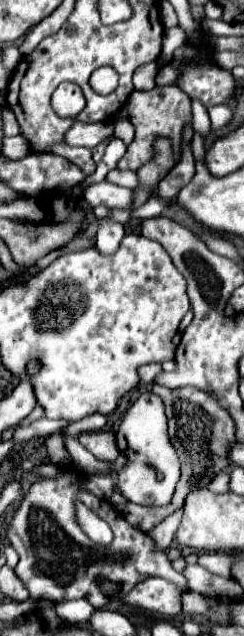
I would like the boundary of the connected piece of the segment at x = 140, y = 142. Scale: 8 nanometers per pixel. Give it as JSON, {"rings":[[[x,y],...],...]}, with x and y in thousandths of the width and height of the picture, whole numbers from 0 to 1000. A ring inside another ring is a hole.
{"rings":[[[676,134],[676,137],[635,137],[619,143],[545,143],[520,156],[520,175],[529,175],[529,190],[553,200],[553,219],[529,225],[520,241],[488,253],[480,266],[537,266],[561,269],[586,256],[602,256],[627,247],[627,219],[643,212],[676,212],[709,222],[717,247],[734,247],[734,225],[742,225],[742,203],[766,190],[783,190],[783,156],[758,149],[725,134]]]}

